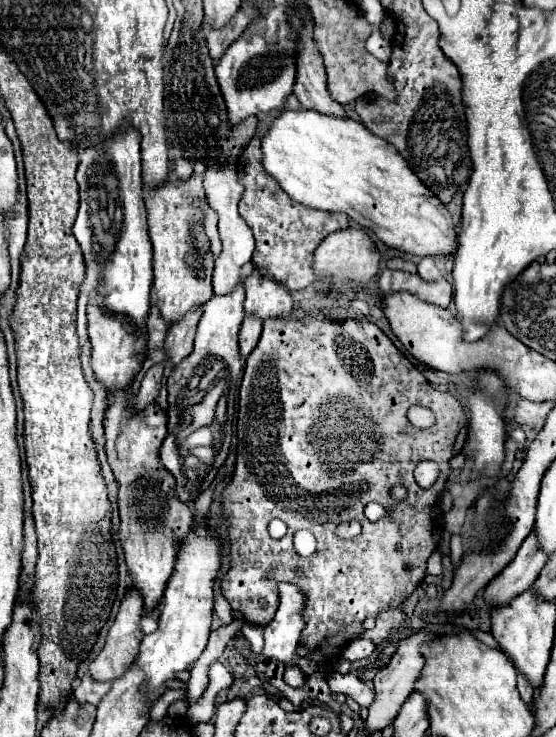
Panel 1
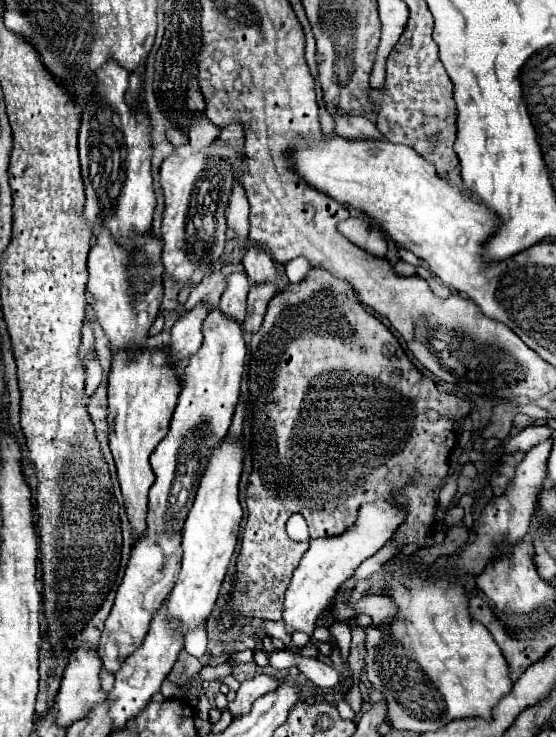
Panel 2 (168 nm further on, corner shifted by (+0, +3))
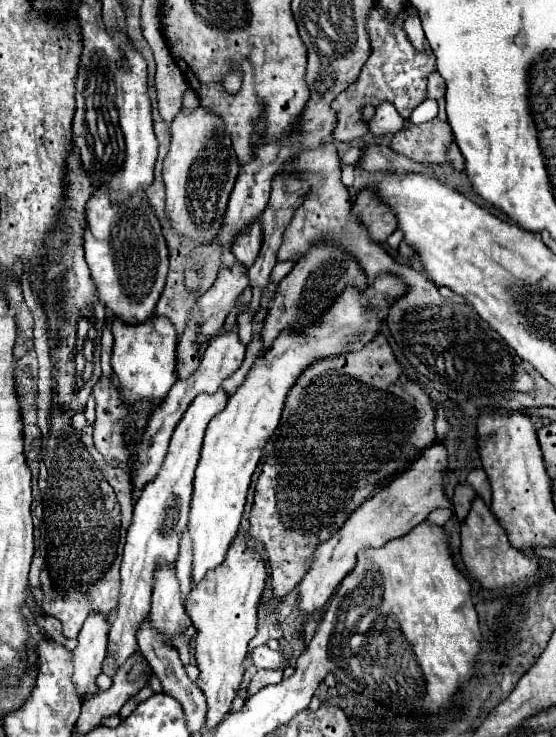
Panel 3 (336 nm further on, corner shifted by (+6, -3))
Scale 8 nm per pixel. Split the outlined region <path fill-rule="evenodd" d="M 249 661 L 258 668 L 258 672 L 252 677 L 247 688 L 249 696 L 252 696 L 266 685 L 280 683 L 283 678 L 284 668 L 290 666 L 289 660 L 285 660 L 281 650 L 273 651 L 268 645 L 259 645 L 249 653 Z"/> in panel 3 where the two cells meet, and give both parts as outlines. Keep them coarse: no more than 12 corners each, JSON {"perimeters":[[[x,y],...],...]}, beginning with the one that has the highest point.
{"perimeters":[[[259,645],[249,653],[258,669],[287,668],[281,650]],[[283,666],[258,669],[247,688],[249,696],[280,683]]]}

